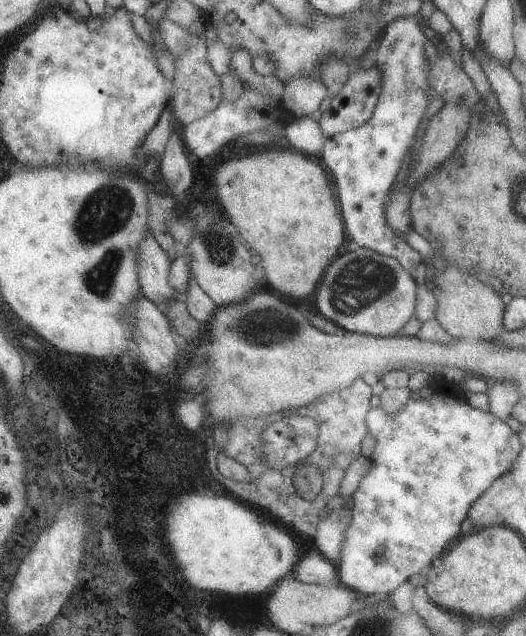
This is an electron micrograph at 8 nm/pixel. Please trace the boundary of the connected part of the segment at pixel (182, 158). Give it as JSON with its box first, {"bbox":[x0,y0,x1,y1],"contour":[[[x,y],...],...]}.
{"bbox":[159,130,191,199],"contour":[[[173,130],[159,156],[159,172],[175,199],[191,186],[189,156],[182,144],[181,136]]]}

